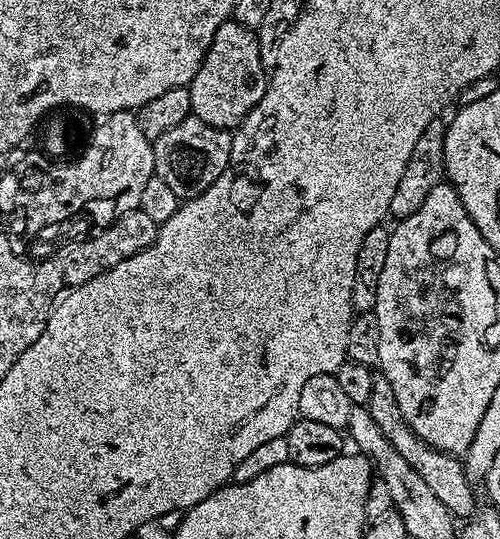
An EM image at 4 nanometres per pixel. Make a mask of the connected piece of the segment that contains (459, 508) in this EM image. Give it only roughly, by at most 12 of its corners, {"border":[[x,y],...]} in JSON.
{"border":[[373,372],[366,408],[394,451],[452,512],[478,502],[459,456],[430,447],[406,423],[394,387]]}

